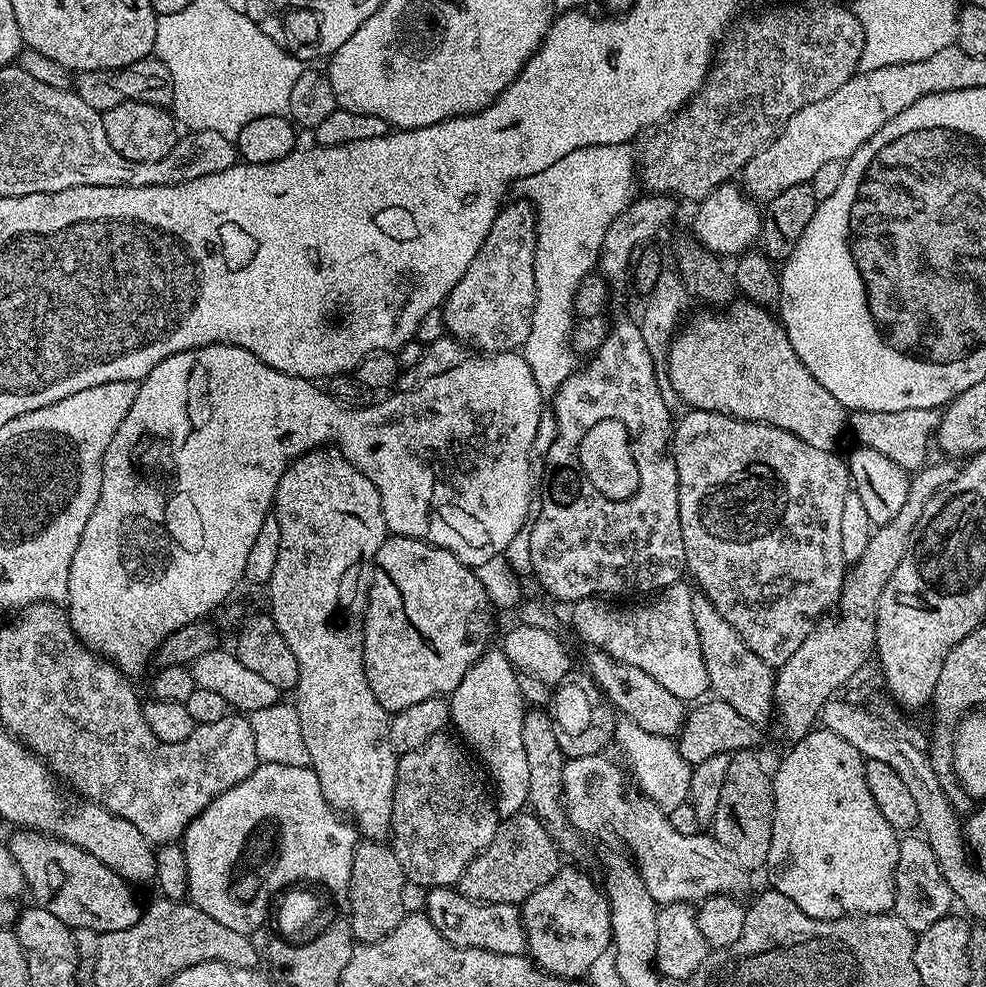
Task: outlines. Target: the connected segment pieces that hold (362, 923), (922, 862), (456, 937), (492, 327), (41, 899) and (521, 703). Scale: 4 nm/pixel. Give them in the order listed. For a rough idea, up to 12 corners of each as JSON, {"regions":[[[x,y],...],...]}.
{"regions":[[[361,839],[346,907],[376,944],[404,921],[404,871],[391,846]],[[920,834],[898,846],[894,914],[917,934],[953,911],[950,883]],[[427,889],[426,915],[459,948],[523,956],[521,909]],[[505,203],[442,305],[480,354],[523,349],[536,209]],[[69,840],[6,843],[39,907],[73,930],[138,922],[133,885]],[[492,646],[450,693],[451,723],[496,783],[501,818],[525,811],[526,701]]]}

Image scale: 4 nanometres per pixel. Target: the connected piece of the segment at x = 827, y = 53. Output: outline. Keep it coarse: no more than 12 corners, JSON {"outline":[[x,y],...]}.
{"outline":[[851,7],[742,20],[638,144],[645,193],[706,199],[859,69]]}

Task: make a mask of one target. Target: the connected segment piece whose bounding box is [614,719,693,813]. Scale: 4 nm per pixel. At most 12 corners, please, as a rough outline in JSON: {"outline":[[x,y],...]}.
{"outline":[[630,719],[614,738],[643,795],[687,803],[693,765],[671,737]]}

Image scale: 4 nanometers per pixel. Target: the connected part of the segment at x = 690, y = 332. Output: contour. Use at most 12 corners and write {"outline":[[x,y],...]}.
{"outline":[[743,298],[668,345],[698,412],[833,451],[846,409]]}

